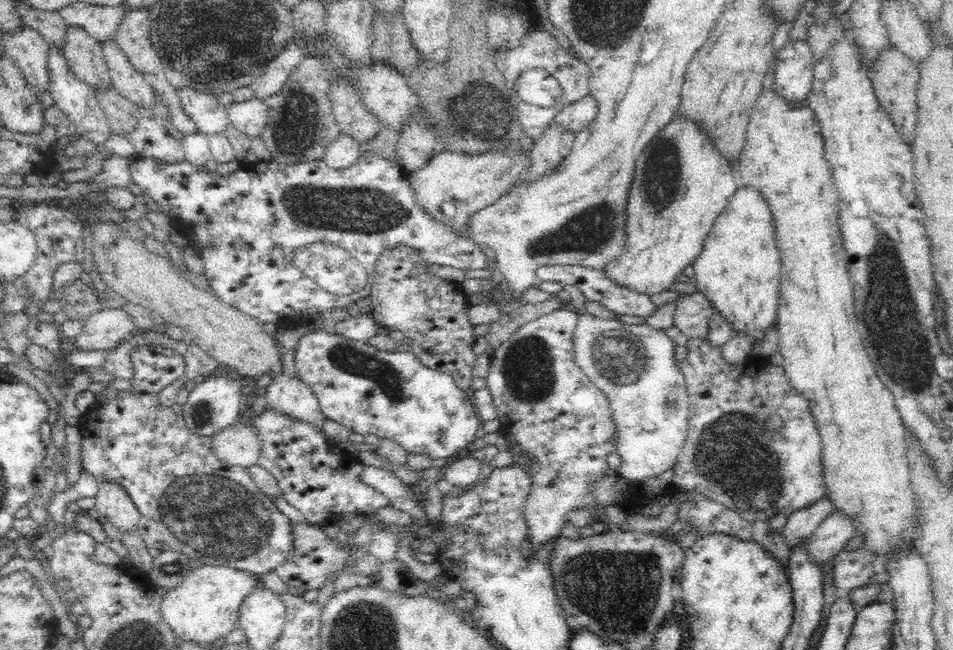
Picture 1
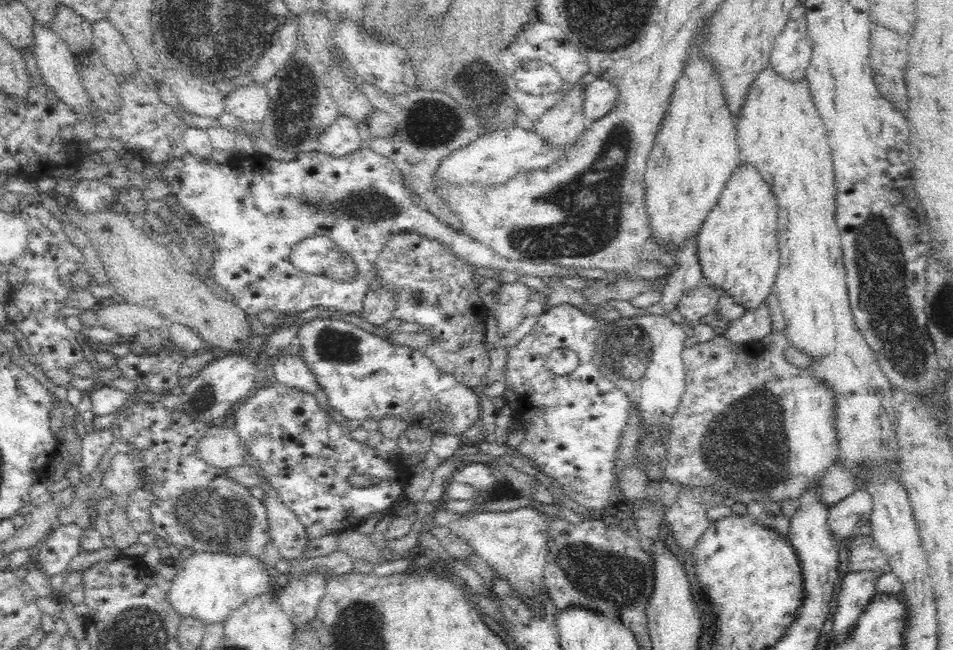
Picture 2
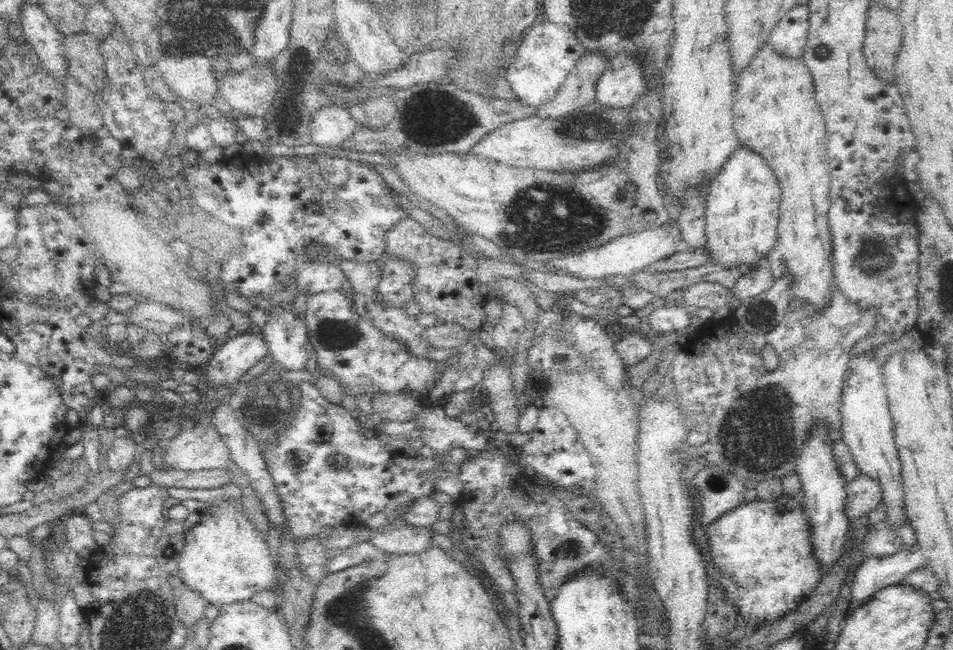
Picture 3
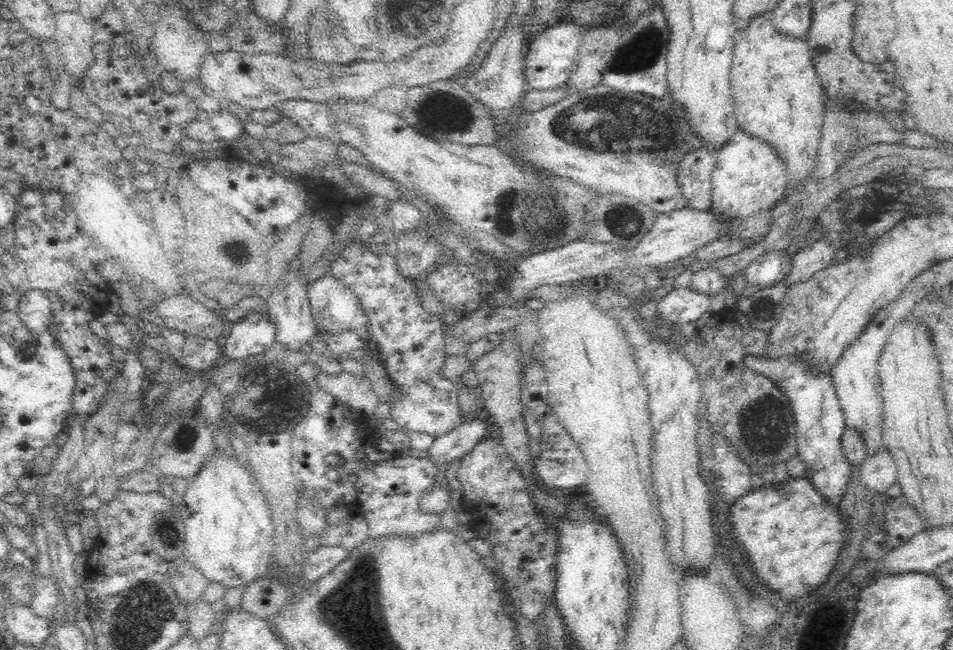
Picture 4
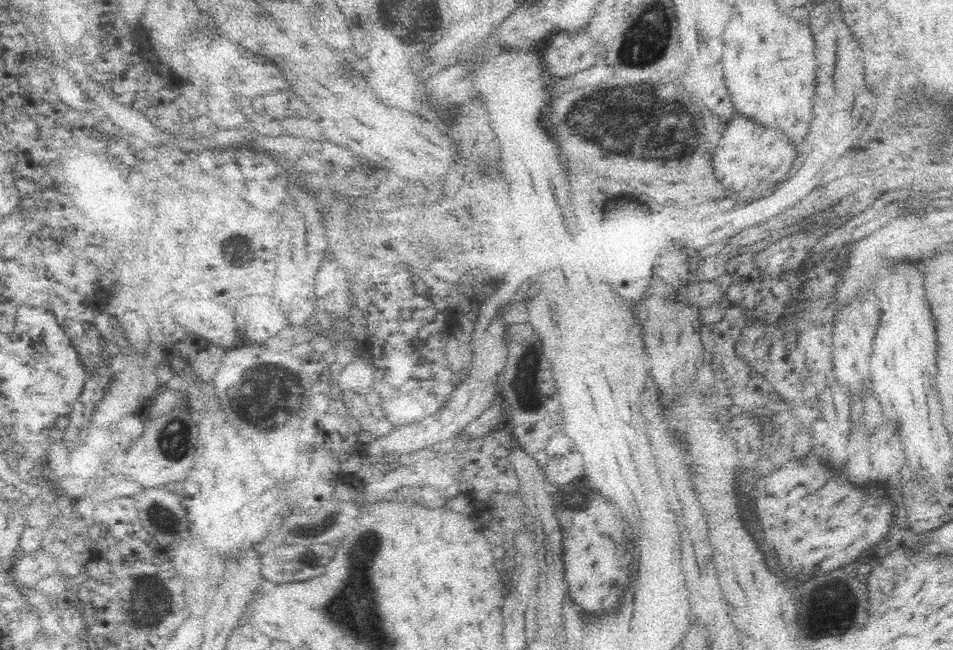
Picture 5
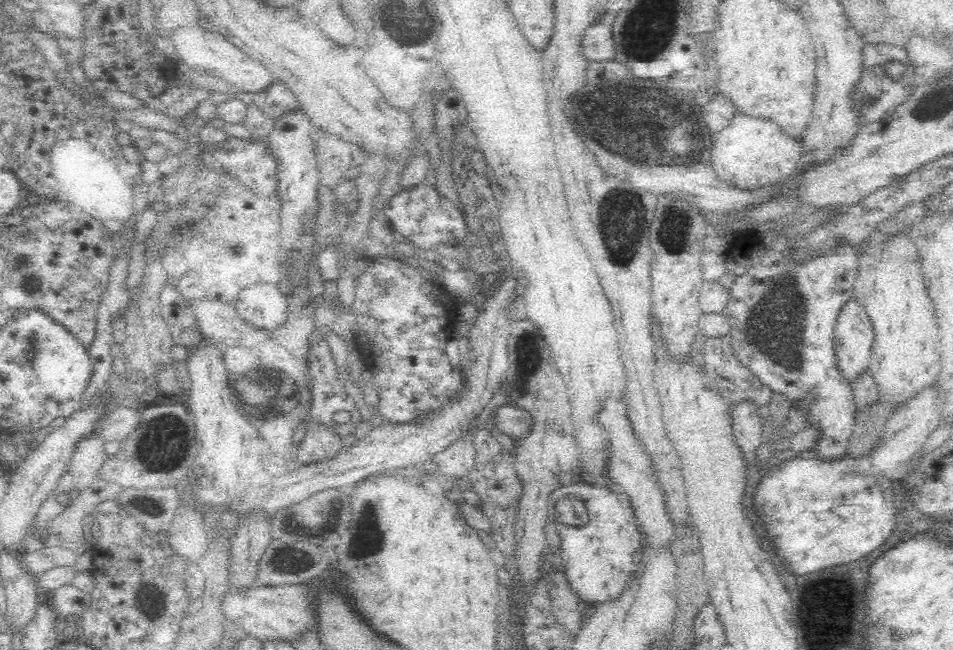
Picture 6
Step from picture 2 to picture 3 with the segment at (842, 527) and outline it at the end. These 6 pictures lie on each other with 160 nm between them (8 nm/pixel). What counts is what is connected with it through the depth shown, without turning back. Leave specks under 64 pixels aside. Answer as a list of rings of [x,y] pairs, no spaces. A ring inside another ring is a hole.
[[[862,474],[847,484],[846,494],[845,514],[849,521],[851,518],[860,518],[874,512],[879,502],[883,500],[882,485],[878,483],[878,479]]]

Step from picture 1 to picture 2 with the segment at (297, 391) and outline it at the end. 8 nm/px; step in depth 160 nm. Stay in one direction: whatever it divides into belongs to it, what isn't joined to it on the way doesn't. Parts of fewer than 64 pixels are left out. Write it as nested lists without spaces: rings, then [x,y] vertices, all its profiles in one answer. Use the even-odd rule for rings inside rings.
[[[301,352],[283,353],[273,364],[276,382],[300,389],[308,393],[315,393],[319,384],[312,371],[306,366],[306,361]]]

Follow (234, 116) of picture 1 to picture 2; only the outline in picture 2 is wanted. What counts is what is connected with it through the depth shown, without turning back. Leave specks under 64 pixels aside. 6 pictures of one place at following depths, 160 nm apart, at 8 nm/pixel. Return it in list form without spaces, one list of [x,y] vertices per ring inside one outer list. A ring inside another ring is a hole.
[[[252,82],[248,86],[236,87],[229,96],[224,97],[225,111],[234,114],[246,125],[260,124],[269,110],[269,95],[265,84]]]

